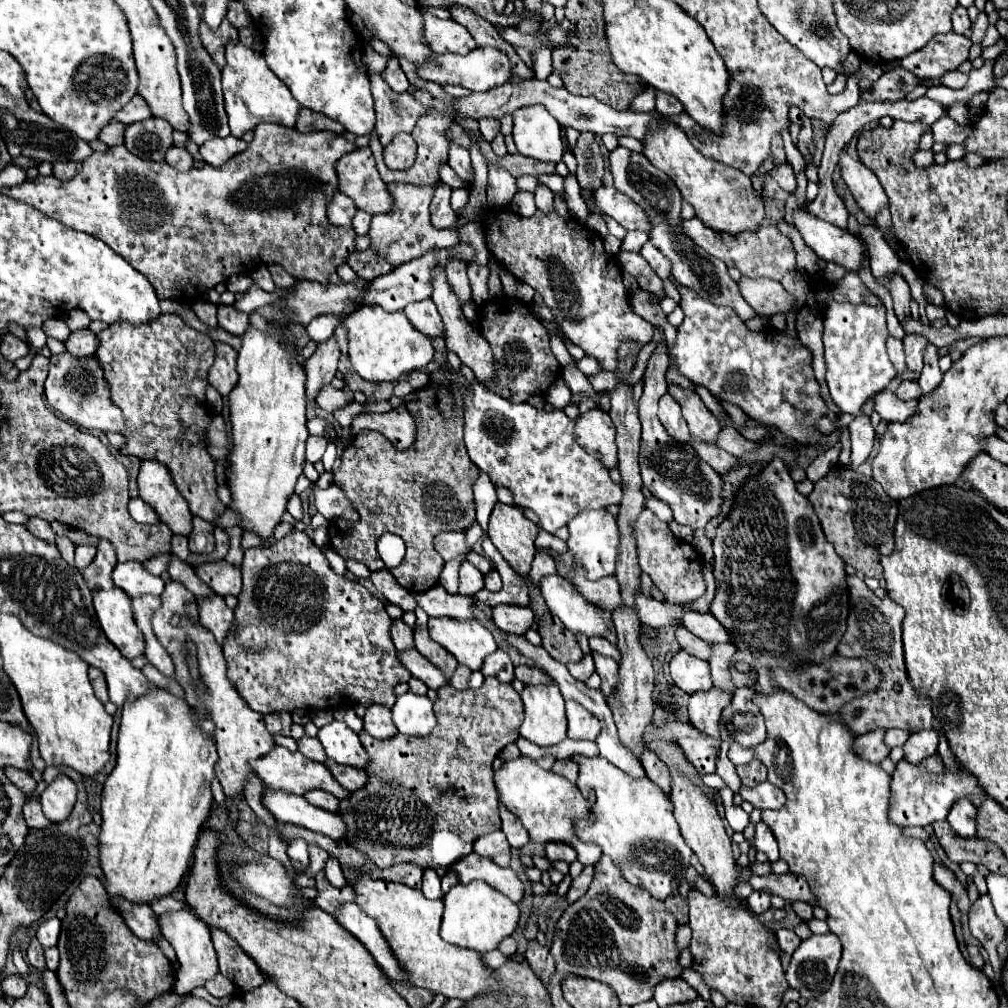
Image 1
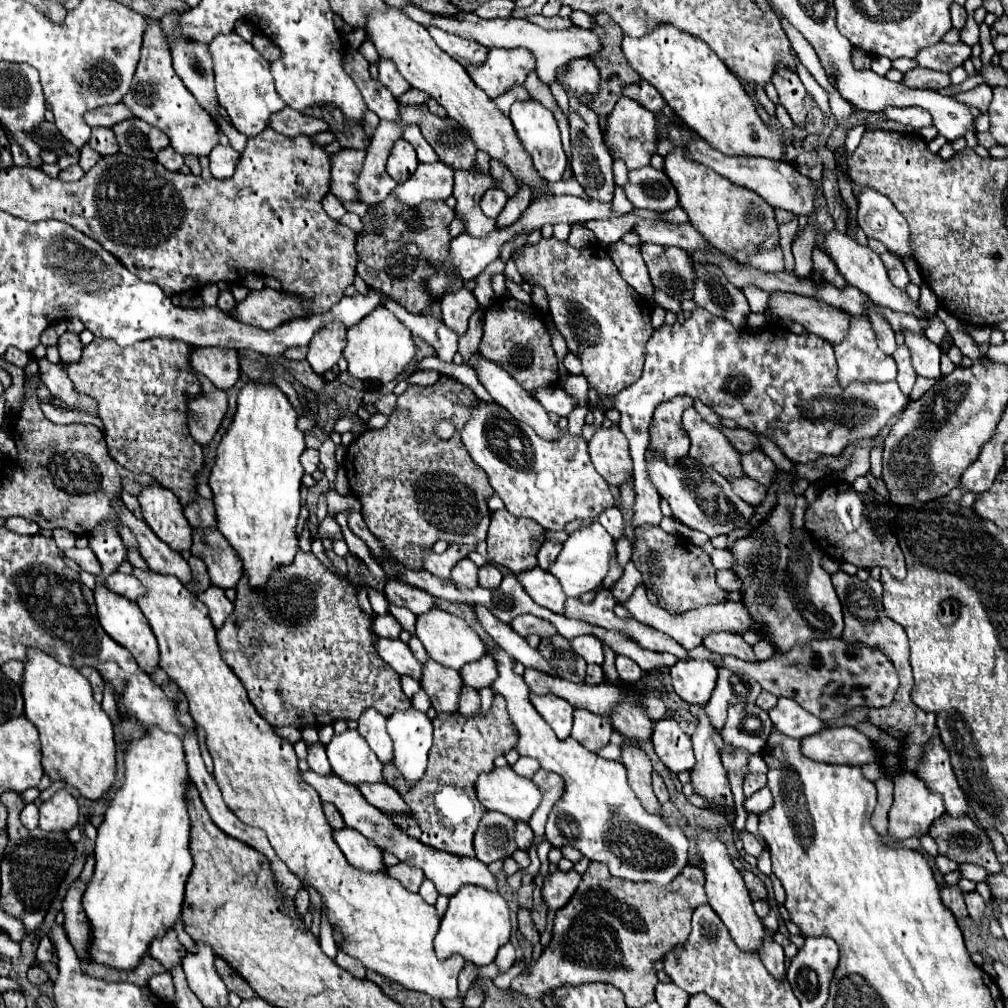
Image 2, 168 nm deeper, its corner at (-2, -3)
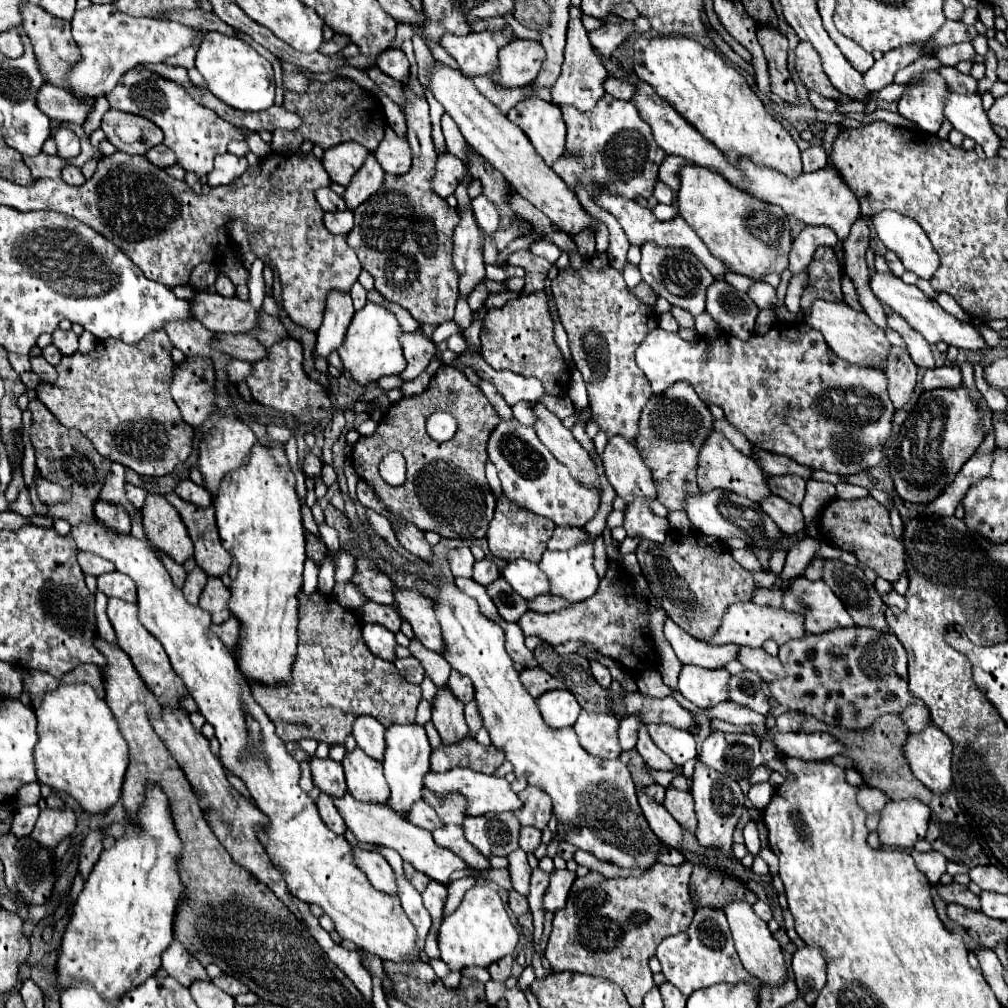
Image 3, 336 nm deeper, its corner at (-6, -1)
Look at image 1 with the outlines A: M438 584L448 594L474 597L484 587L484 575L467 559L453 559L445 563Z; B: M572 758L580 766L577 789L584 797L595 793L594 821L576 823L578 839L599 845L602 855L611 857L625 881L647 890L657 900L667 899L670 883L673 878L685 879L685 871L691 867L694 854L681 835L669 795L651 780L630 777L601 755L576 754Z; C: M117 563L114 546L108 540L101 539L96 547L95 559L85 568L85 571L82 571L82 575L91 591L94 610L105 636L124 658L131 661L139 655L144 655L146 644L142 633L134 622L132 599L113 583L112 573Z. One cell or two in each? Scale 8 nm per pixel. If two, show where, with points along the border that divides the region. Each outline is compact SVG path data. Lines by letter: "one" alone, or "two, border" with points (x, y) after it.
A: two, border (462, 561), (458, 569), (458, 592)
B: one
C: one

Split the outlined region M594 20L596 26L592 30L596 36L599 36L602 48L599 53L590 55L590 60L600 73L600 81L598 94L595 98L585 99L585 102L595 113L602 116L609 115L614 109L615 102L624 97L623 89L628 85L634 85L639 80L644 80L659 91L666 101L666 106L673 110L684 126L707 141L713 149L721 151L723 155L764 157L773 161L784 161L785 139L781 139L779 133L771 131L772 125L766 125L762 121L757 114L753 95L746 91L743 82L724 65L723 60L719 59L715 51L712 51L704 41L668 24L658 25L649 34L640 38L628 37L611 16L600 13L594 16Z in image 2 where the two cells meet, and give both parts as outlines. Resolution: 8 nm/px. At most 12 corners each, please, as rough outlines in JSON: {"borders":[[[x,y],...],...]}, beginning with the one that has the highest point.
{"borders":[[[595,15],[602,48],[590,55],[598,94],[585,102],[607,116],[623,89],[642,80],[623,54],[624,33],[611,16]],[[664,24],[622,50],[723,155],[784,161],[785,139],[704,41]]]}

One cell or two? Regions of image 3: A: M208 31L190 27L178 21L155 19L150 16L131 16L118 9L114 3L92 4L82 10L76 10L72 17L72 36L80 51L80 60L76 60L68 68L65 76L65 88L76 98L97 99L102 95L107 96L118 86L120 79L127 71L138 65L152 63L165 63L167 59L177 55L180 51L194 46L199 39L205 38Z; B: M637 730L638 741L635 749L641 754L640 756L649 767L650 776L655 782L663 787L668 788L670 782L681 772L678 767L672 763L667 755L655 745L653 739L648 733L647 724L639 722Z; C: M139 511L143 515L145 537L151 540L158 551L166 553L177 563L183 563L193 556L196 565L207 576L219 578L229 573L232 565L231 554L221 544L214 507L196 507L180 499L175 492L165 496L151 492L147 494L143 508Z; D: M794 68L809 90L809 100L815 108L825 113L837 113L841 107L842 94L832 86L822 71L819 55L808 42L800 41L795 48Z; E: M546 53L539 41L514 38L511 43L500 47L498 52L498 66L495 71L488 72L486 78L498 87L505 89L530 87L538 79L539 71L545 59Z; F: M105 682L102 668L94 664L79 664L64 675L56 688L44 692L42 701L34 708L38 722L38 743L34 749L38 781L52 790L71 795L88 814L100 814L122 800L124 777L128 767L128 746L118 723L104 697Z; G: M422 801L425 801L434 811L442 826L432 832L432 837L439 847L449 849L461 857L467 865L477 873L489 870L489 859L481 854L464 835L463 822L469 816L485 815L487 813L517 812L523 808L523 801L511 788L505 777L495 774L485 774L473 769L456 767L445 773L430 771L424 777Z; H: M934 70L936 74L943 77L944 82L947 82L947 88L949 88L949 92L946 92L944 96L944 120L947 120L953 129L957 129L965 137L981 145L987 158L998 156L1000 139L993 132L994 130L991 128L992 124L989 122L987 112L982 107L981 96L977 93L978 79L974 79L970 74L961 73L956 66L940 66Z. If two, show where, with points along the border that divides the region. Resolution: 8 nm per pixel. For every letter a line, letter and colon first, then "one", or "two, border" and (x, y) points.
A: one
B: two, border (649, 768), (661, 770), (677, 769)
C: two, border (163, 496), (178, 512), (177, 514), (186, 527), (186, 531), (193, 544), (192, 555)
D: two, border (809, 90), (814, 90), (827, 98), (839, 100)
E: one
F: two, border (61, 681), (66, 683), (86, 682), (103, 699)
G: two, border (424, 787), (438, 795), (453, 791), (461, 793), (468, 800), (469, 815)
H: two, border (949, 91), (963, 93), (976, 93)

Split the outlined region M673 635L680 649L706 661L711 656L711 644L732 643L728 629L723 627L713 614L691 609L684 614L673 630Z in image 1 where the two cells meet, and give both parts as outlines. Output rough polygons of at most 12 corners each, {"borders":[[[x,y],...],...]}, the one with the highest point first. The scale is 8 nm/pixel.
{"borders":[[[690,609],[679,624],[710,645],[732,643],[710,612]],[[680,624],[673,635],[680,649],[706,661],[709,643]]]}

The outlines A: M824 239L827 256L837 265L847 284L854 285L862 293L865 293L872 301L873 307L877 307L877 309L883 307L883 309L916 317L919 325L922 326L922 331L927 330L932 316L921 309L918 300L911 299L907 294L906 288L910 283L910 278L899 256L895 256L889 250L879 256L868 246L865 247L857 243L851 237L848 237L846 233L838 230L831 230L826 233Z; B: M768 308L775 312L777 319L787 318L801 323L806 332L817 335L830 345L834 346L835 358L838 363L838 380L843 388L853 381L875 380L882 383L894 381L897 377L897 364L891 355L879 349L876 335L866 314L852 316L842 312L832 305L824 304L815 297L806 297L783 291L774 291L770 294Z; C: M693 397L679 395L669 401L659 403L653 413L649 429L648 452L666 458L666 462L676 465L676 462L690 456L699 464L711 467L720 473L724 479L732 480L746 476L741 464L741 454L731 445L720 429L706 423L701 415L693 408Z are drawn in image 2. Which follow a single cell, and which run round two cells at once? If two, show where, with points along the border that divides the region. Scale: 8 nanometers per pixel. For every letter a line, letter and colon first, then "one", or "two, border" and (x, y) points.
A: two, border (880, 256), (889, 280), (897, 287), (905, 290)
B: two, border (852, 316), (846, 334), (834, 346)
C: two, border (692, 406), (681, 415), (681, 424), (689, 439), (688, 455)

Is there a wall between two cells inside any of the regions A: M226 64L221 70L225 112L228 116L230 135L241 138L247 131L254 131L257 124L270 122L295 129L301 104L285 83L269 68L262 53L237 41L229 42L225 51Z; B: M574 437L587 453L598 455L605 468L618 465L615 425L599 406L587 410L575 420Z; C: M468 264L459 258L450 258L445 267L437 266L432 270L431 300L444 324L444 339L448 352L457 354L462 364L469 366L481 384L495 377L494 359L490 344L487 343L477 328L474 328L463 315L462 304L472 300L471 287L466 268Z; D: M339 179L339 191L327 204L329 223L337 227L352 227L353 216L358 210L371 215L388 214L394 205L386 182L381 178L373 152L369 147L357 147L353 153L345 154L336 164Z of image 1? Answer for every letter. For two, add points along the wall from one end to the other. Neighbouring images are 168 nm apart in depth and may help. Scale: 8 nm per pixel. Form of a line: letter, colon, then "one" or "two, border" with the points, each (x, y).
A: one
B: one
C: two, border (444, 267), (446, 280), (462, 303)
D: two, border (339, 191), (342, 191), (358, 209)

